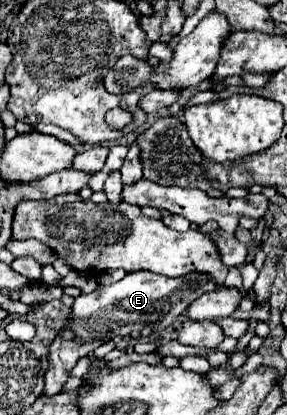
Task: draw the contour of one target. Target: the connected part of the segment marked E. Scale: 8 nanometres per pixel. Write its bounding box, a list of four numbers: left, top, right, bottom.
[43,271,217,395]

